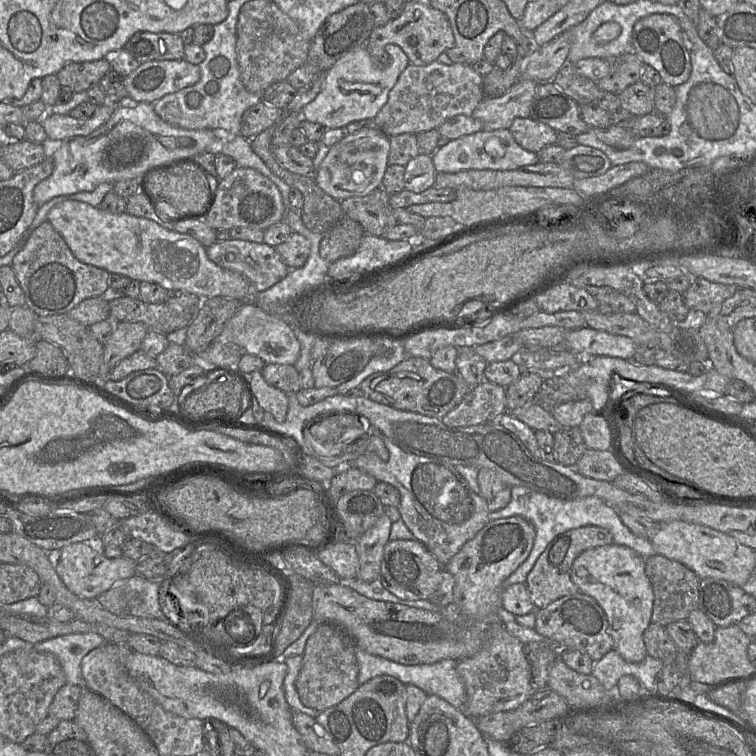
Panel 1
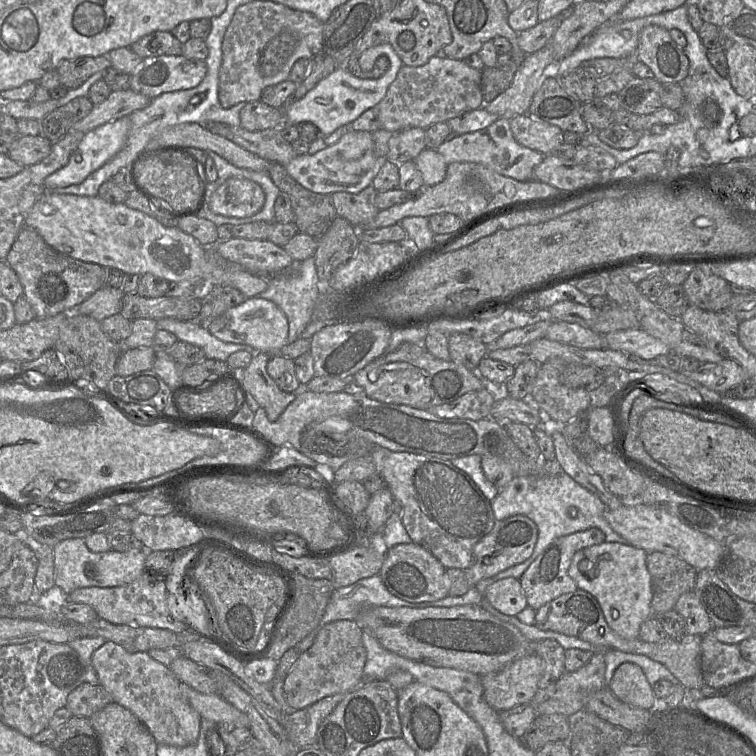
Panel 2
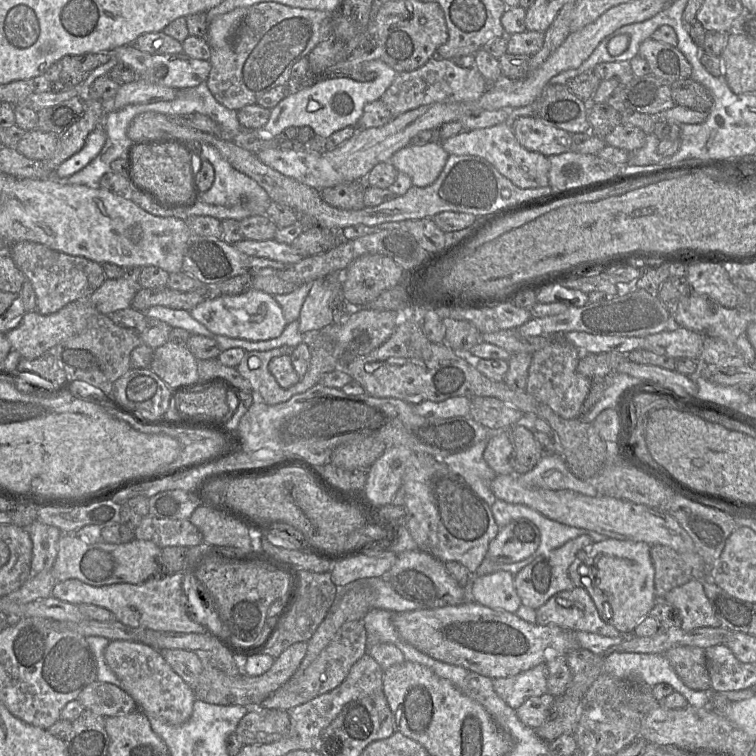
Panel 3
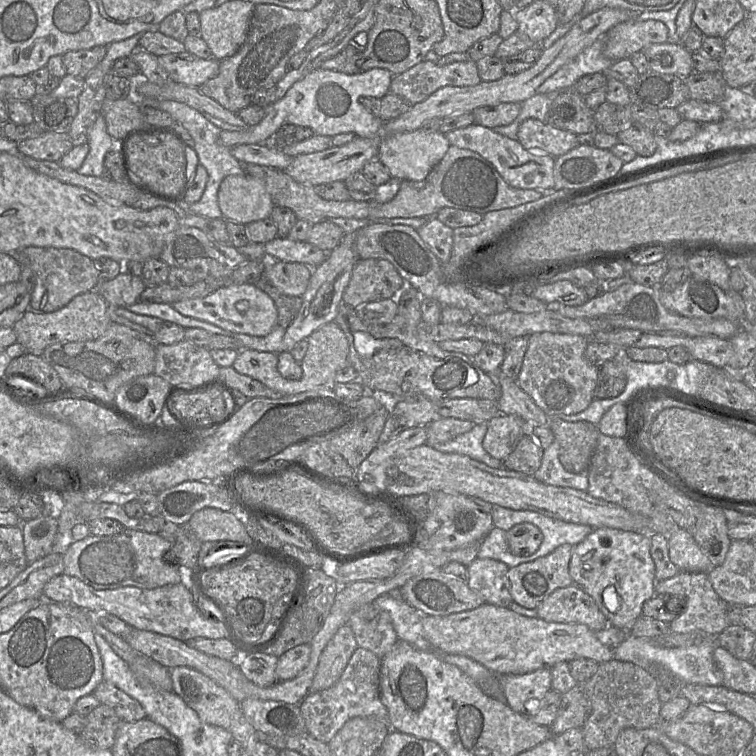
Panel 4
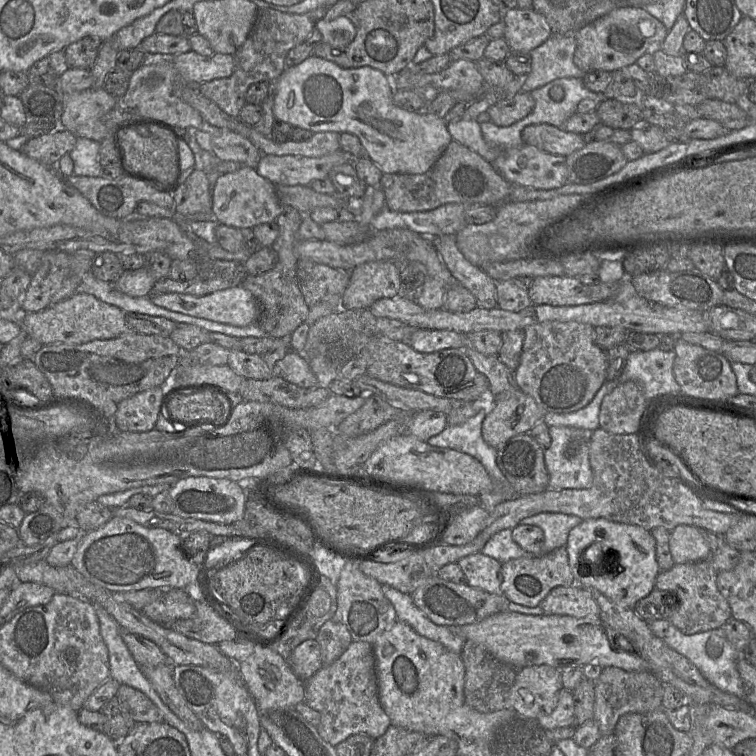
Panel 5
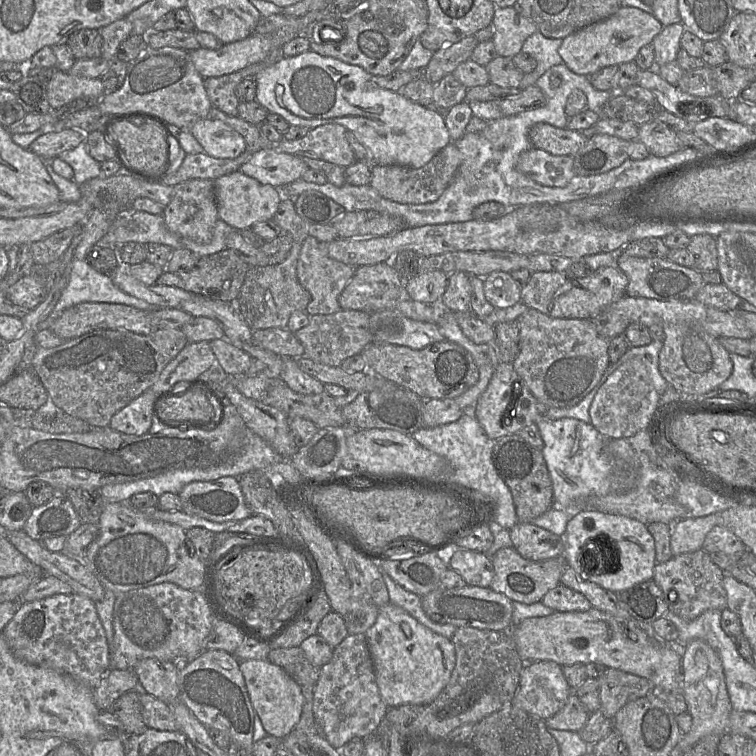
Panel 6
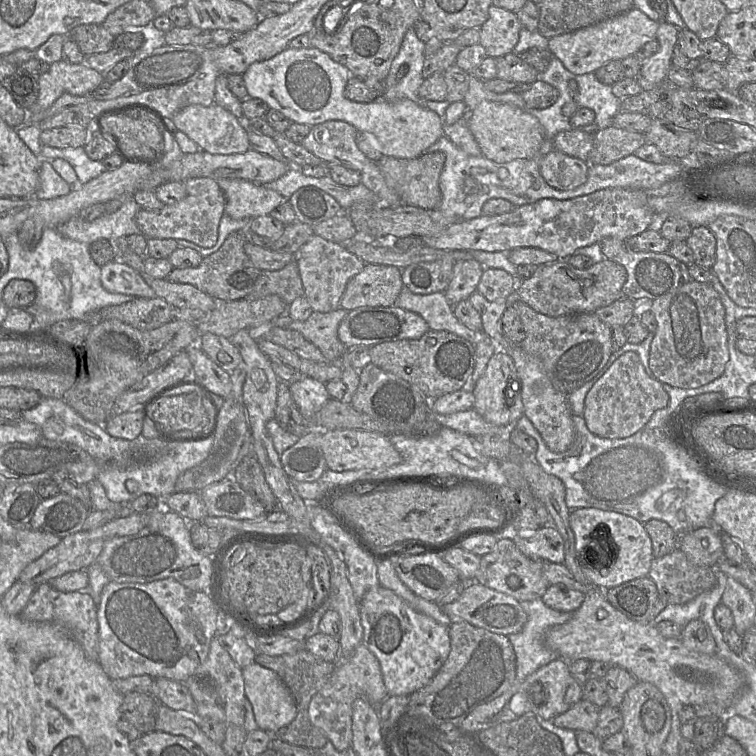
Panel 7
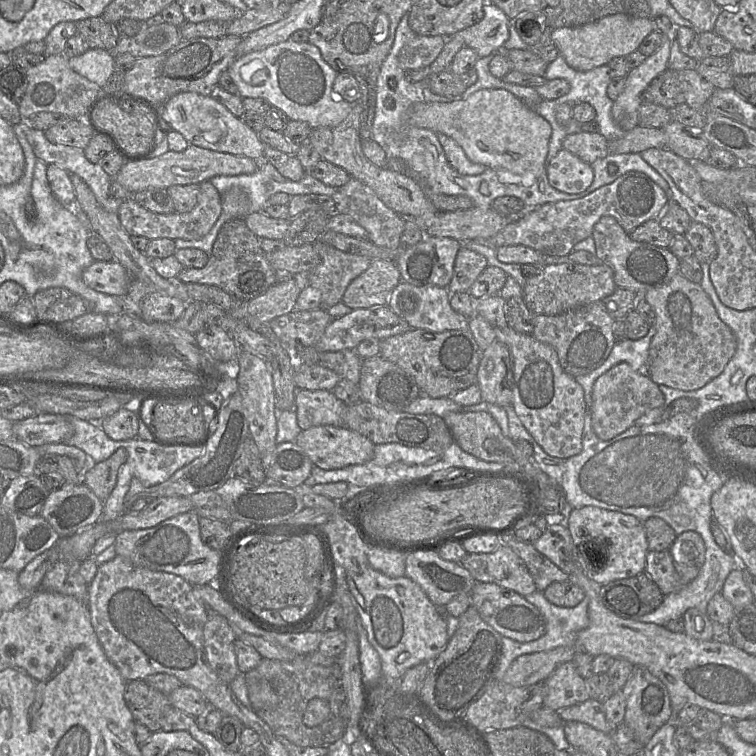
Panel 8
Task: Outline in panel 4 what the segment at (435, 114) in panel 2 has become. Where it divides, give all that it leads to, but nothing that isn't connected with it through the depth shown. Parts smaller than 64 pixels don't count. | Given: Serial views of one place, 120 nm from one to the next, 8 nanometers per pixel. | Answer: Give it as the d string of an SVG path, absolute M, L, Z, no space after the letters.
M424 59L404 73L393 76L389 92L413 106L443 87L474 86L481 81L476 62L471 59L445 66Z

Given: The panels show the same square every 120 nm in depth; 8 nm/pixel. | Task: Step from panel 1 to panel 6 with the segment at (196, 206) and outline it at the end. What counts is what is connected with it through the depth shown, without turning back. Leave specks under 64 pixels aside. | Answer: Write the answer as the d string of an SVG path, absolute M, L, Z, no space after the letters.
M132 117L115 123L112 132L128 167L158 178L168 175L169 135L158 123Z

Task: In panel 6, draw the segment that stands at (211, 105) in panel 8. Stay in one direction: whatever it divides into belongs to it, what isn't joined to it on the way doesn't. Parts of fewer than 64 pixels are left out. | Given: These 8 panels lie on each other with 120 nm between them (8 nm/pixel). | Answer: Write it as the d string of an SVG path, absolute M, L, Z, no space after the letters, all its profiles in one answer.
M217 119L198 120L188 130L202 145L204 152L215 158L236 158L247 149L244 137Z

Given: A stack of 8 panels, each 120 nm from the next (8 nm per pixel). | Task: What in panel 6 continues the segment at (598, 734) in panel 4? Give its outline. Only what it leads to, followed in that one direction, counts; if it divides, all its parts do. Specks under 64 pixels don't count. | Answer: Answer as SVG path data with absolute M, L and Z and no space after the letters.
M607 668L598 678L600 686L600 710L606 717L614 719L627 703L645 697L655 691L646 678Z

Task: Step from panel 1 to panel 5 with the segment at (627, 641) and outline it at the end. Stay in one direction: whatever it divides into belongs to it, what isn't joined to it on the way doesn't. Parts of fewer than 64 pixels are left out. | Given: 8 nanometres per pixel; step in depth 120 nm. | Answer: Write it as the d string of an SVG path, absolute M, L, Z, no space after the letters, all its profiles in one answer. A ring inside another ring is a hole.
M602 518L585 519L570 531L565 548L575 584L601 592L619 607L633 609L639 600L655 588L655 581L660 573L656 559L656 541L650 531L641 526ZM592 545L603 551L607 572L596 573L593 561L584 556L586 549Z

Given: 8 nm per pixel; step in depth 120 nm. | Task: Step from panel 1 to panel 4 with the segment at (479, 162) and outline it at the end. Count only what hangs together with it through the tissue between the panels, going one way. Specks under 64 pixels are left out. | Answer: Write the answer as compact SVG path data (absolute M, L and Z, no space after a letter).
M476 123L453 130L445 135L450 145L472 150L489 161L510 186L542 192L554 190L554 157L543 152L533 153L525 149L518 140L512 140L493 131L492 128Z

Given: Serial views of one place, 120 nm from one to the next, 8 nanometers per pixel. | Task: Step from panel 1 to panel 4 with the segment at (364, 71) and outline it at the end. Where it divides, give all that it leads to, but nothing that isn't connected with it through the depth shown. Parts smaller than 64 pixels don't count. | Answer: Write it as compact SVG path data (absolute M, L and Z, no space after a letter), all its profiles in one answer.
M373 68L356 75L316 69L296 82L282 99L266 108L266 114L259 124L243 131L222 130L220 142L229 148L241 144L262 144L274 138L283 125L309 128L314 135L331 138L343 133L353 133L362 138L376 136L384 122L365 108L359 102L359 97L384 97L390 91L392 77L388 70L382 68Z

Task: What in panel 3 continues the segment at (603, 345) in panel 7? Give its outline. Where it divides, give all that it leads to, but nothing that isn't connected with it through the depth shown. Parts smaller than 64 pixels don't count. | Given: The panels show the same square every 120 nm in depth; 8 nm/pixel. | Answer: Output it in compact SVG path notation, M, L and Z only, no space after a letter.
M569 342L550 343L532 354L525 389L564 419L580 417L582 405L590 392L591 380L577 371L581 355L582 352Z

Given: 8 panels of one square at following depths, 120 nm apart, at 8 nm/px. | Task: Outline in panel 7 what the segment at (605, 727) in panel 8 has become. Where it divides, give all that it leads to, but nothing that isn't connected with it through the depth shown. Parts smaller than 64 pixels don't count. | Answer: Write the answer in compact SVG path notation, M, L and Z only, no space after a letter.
M581 699L568 711L559 714L551 721L560 728L592 732L598 723L599 710L600 708L590 701Z

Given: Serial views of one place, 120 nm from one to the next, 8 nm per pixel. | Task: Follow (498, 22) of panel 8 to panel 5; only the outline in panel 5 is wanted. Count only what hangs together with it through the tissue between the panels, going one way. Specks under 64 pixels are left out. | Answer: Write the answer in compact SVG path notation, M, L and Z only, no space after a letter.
M514 8L503 12L503 38L511 52L528 52L544 43L551 35L545 17L533 8Z

